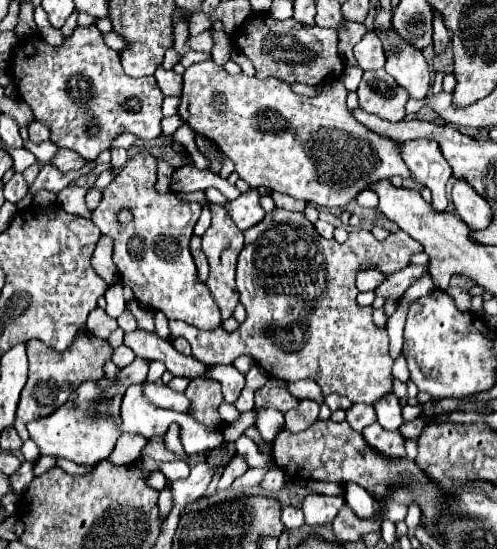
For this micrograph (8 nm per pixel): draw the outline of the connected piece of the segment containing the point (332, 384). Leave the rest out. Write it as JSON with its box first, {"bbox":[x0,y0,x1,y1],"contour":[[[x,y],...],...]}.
{"bbox":[169,210,421,404],"contour":[[[279,210],[269,212],[259,224],[245,230],[245,246],[239,254],[237,262],[237,290],[241,294],[241,304],[247,310],[247,318],[235,332],[227,332],[223,328],[217,330],[199,330],[185,322],[169,320],[171,338],[183,336],[191,344],[191,356],[201,360],[203,364],[233,364],[233,360],[241,354],[251,356],[271,378],[279,380],[299,380],[311,378],[315,380],[323,394],[337,392],[351,402],[375,404],[381,396],[393,392],[393,376],[391,366],[393,360],[389,356],[389,338],[387,330],[377,328],[373,324],[373,308],[357,304],[357,286],[355,276],[361,270],[361,264],[373,264],[383,274],[399,272],[409,264],[411,254],[421,252],[421,246],[405,232],[397,230],[389,234],[383,242],[375,240],[369,230],[353,230],[345,244],[335,240],[325,240],[317,236],[313,224],[305,218],[303,212],[285,212],[279,218]]]}

